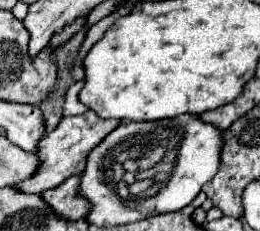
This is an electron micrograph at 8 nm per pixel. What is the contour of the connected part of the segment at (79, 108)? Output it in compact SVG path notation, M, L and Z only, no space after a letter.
M84 80L72 84L72 88L66 92L66 104L64 104L64 116L74 116L74 114L82 114L84 110L88 110L88 106L82 106L82 102L78 100L78 92L84 88Z

